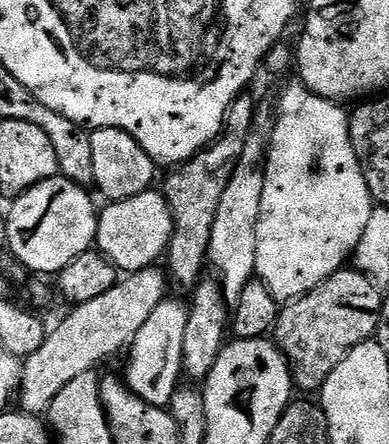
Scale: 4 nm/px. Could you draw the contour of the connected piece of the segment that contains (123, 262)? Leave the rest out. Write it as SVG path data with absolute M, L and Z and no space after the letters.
M149 190L134 198L111 201L97 215L97 249L123 273L131 274L151 267L167 253L173 234L172 211L168 200L158 190Z

